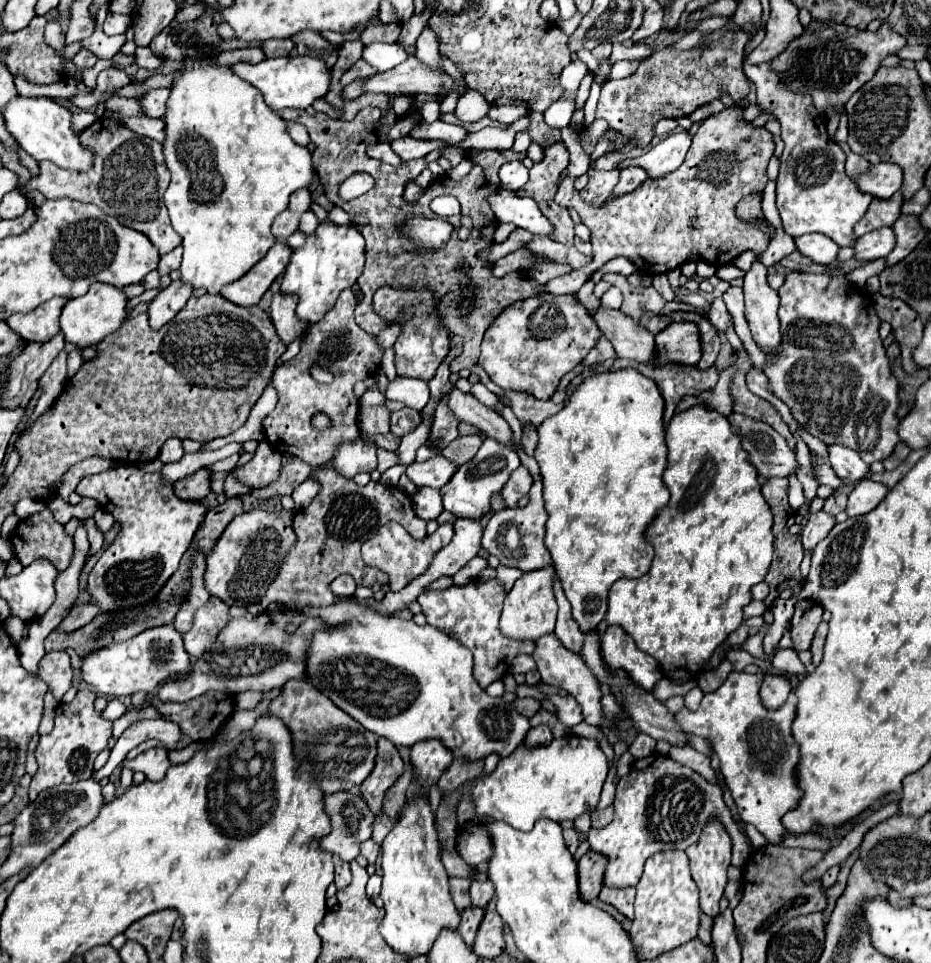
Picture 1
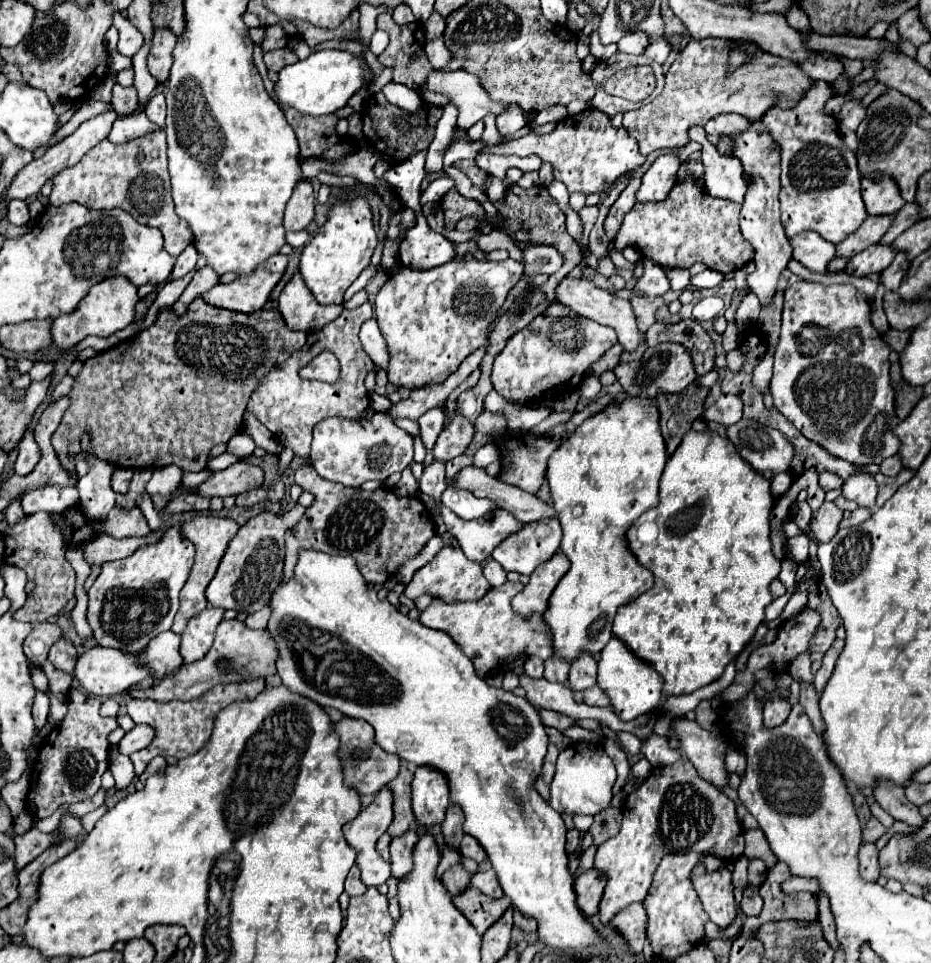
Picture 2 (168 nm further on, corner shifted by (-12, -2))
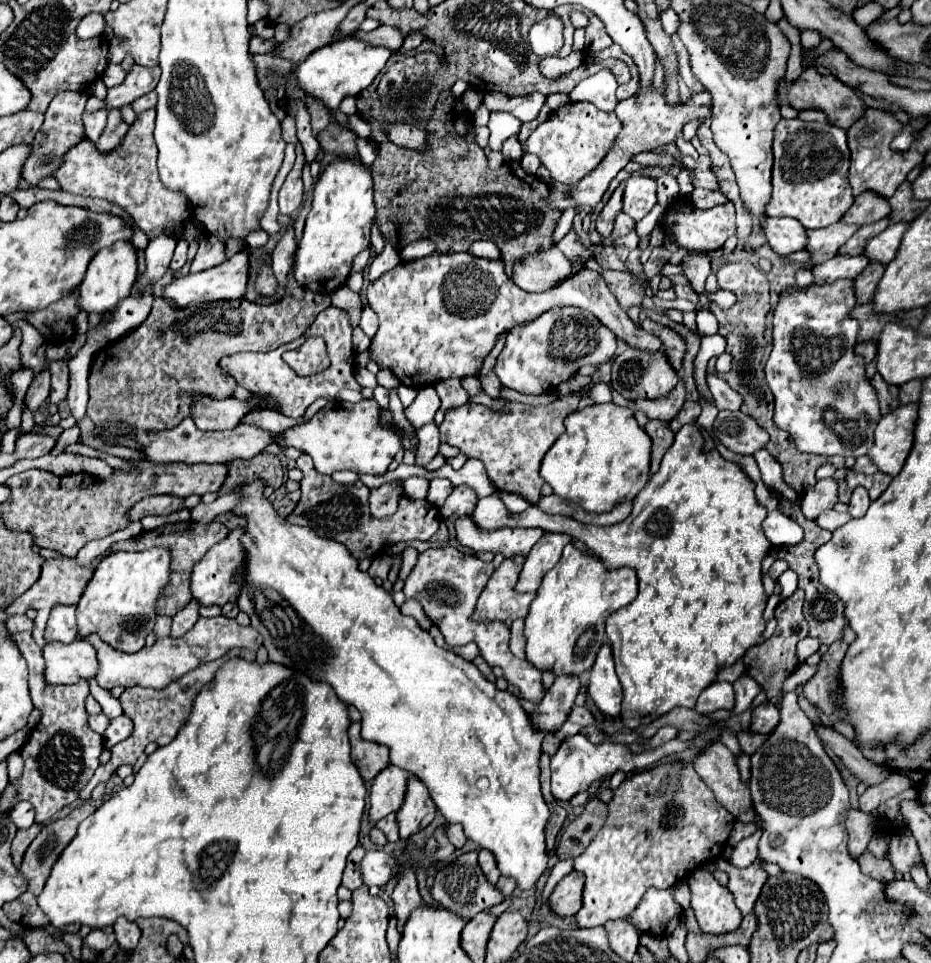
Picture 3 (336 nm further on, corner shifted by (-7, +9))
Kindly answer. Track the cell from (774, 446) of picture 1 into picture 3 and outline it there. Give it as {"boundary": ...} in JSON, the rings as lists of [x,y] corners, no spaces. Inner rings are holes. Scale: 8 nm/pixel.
{"boundary":[[[741,410],[719,412],[715,418],[715,434],[731,452],[737,454],[753,454],[763,450],[769,440],[765,428],[759,428],[759,424]]]}

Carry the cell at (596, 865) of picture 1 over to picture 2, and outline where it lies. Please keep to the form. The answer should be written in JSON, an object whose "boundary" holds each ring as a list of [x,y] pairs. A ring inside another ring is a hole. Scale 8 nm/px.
{"boundary":[[[588,869],[586,873],[576,877],[576,903],[582,915],[592,917],[596,915],[596,907],[600,903],[600,895],[604,891],[604,879],[596,875],[596,871]]]}

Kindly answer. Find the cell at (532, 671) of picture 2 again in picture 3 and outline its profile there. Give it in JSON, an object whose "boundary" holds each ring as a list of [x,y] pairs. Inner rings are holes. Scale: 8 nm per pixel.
{"boundary":[[[515,620],[511,624],[511,652],[519,658],[525,658],[525,634],[523,634],[523,620]]]}

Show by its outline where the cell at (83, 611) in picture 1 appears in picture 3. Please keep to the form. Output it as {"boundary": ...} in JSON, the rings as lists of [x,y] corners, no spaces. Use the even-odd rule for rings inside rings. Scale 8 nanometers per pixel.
{"boundary":[[[11,616],[7,620],[9,632],[33,632],[33,620],[27,616]]]}

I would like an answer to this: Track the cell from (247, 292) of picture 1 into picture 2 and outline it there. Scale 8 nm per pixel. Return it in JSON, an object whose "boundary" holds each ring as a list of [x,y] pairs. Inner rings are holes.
{"boundary":[[[272,255],[268,261],[258,265],[252,275],[242,275],[232,283],[218,283],[202,295],[206,303],[212,303],[220,309],[254,313],[260,311],[272,293],[274,285],[280,281],[288,265],[288,255]]]}

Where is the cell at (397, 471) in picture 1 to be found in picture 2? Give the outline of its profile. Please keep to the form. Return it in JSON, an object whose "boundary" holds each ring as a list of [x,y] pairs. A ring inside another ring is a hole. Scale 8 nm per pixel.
{"boundary":[[[432,409],[432,411],[426,411],[420,419],[418,419],[418,427],[420,427],[420,437],[422,437],[422,443],[428,451],[423,465],[429,465],[434,460],[432,454],[432,447],[444,427],[444,411],[442,409]]]}

